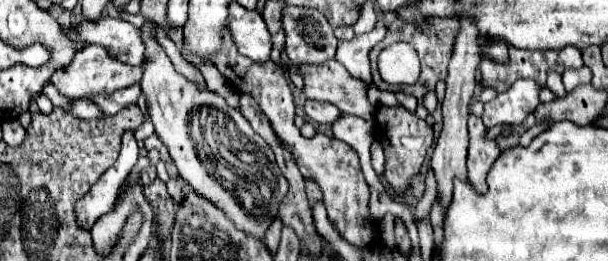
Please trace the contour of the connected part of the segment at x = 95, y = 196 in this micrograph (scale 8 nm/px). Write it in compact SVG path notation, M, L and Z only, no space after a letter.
M125 133L119 159L113 163L113 167L109 167L105 175L99 177L99 181L89 189L89 193L75 203L75 219L81 229L89 231L99 217L113 209L117 191L127 179L127 175L133 171L137 159L139 159L137 141L133 133Z

